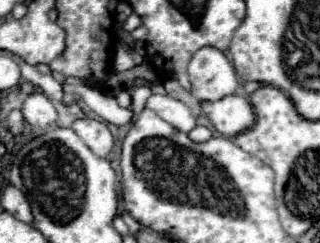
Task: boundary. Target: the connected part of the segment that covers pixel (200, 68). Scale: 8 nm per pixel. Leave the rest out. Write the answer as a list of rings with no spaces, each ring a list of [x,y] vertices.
[[[200,48],[188,66],[192,94],[204,102],[216,102],[238,90],[238,78],[234,66],[224,52],[216,48]]]

